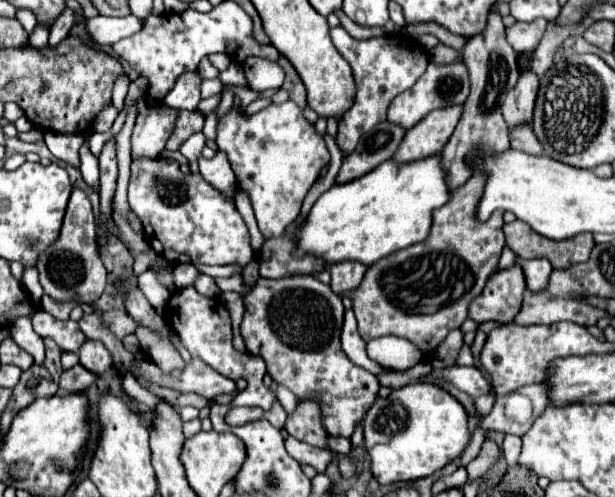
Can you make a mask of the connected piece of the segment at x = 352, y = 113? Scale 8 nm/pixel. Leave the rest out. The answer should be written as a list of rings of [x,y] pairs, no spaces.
[[[337,26],[331,30],[331,40],[335,48],[339,50],[339,54],[351,64],[355,84],[357,84],[353,108],[341,118],[339,132],[337,132],[339,148],[351,152],[355,150],[361,134],[369,132],[371,128],[375,128],[379,122],[387,118],[389,102],[397,94],[409,90],[417,82],[417,78],[425,72],[429,64],[429,54],[421,46],[421,42],[411,36],[405,36],[405,38],[381,36],[381,38],[369,38],[369,40],[355,40],[347,34],[343,26]]]

